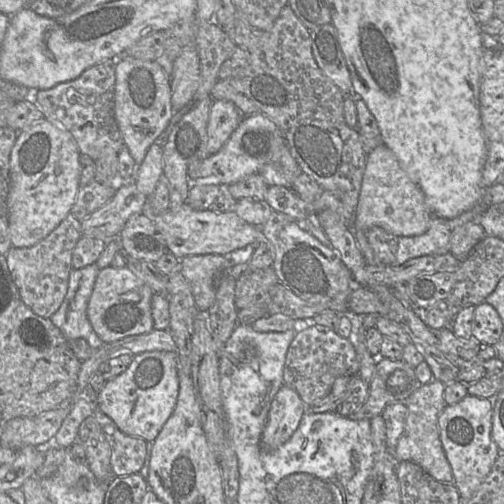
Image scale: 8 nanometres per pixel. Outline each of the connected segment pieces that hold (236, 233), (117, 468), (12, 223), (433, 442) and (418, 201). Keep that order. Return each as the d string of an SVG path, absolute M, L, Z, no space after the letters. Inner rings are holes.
M150 200L142 211L161 230L165 237L168 251L175 257L183 259L191 255L219 254L228 256L231 252L257 242L261 230L241 219L235 212L216 212L212 209L198 211L188 203L177 210L167 210L159 215L152 215Z
M96 409L95 415L94 418L111 447L111 467L114 475L122 477L139 473L145 463L147 442L142 438L124 434L113 420L100 410Z
M46 118L18 131L10 154L7 194L8 230L13 247L31 247L45 239L71 213L80 187L80 149L72 134Z
M433 379L421 385L407 400L408 409L405 429L395 448L395 456L401 461L410 461L418 464L434 479L453 483L454 477L451 465L443 449L439 433L439 417L447 406L444 399L445 383Z
M378 145L367 154L366 167L353 218L353 231L367 232L372 227L381 227L387 232L401 236L418 236L429 228L432 213L425 203L425 195L401 168L395 154L385 145Z

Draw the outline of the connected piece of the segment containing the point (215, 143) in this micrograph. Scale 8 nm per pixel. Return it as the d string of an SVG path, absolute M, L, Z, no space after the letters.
M226 100L212 101L207 124L208 155L217 153L224 146L242 118L241 111L233 102Z

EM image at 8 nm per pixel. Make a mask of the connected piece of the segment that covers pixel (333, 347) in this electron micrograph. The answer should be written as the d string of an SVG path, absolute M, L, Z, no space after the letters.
M313 322L295 329L283 371L284 385L294 389L304 403L312 405L331 392L335 380L340 376L359 376L360 363L353 344L337 331L319 327Z

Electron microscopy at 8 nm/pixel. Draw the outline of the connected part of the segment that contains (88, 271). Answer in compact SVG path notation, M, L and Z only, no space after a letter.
M95 264L73 268L69 275L68 291L60 308L50 317L67 339L82 338L92 349L104 345L93 329L87 307L100 269Z

